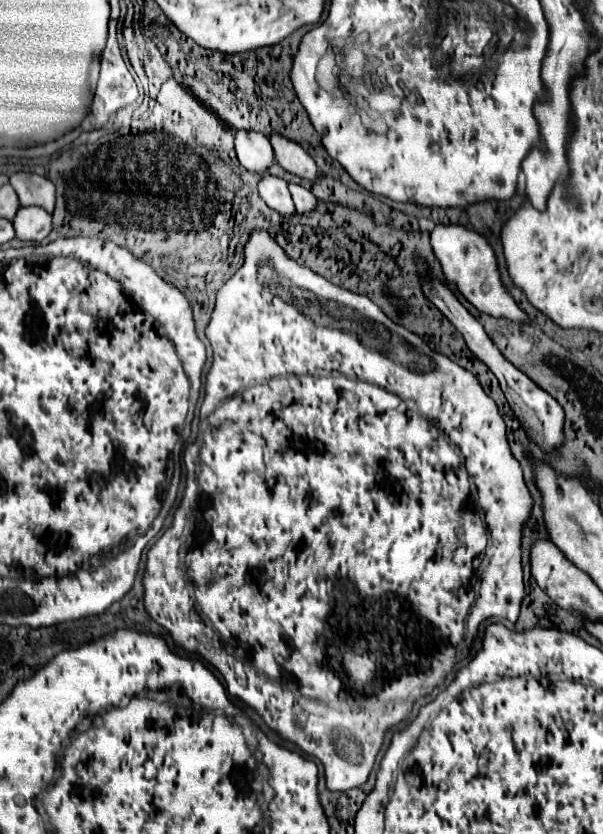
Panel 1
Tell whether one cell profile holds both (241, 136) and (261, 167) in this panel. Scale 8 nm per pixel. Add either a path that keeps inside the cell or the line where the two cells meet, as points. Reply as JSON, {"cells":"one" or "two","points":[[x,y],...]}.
{"cells":"one","points":[[251,152]]}

